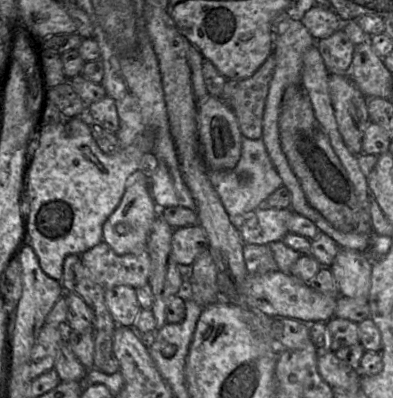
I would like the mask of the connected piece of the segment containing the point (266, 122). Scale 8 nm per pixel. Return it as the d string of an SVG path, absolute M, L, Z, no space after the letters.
M291 20L288 28L282 34L275 36L273 55L275 57L275 70L269 85L269 91L263 113L262 139L269 158L282 179L283 186L291 193L291 206L293 212L298 213L312 221L320 230L331 237L340 248L348 248L359 252L366 252L371 248L372 236L359 233L346 233L334 228L308 201L297 177L295 176L281 146L279 134L279 116L283 95L288 87L302 85L303 56L305 52L315 45L315 39L300 20Z

